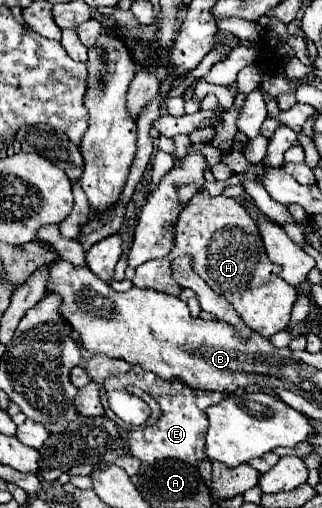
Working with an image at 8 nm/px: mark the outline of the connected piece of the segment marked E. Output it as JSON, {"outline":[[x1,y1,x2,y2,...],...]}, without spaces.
{"outline":[[148,374,142,376,122,376,126,386,138,386,148,392,160,404,160,418,156,424,142,428,140,432,128,432,130,454,140,458,142,462,154,462,162,458,178,458,182,462,198,464,206,454,202,454,202,442,206,434,206,408,226,398,226,394,208,392,208,390,194,390,182,382,166,382,160,378,150,378]]}

